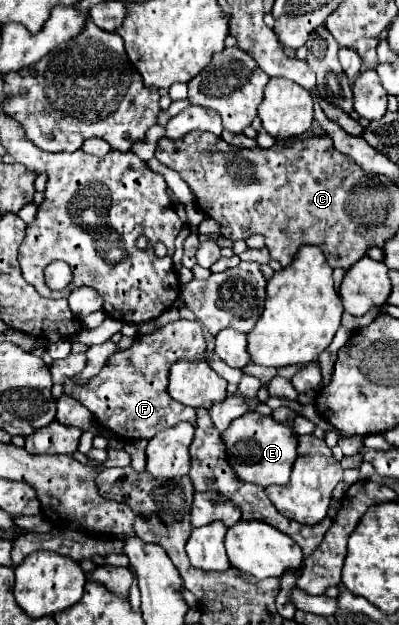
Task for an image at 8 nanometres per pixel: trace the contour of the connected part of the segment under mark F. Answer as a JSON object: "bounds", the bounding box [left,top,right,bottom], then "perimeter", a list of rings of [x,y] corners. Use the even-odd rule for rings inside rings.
{"bounds":[68,320,206,440],"perimeter":[[[176,320],[150,334],[136,336],[128,350],[114,352],[106,366],[90,378],[86,384],[78,384],[70,378],[68,396],[86,406],[98,424],[122,440],[150,440],[160,430],[166,430],[178,422],[190,422],[196,426],[196,410],[176,400],[170,400],[166,392],[166,376],[174,362],[180,358],[196,358],[206,350],[204,330],[198,320]]]}

